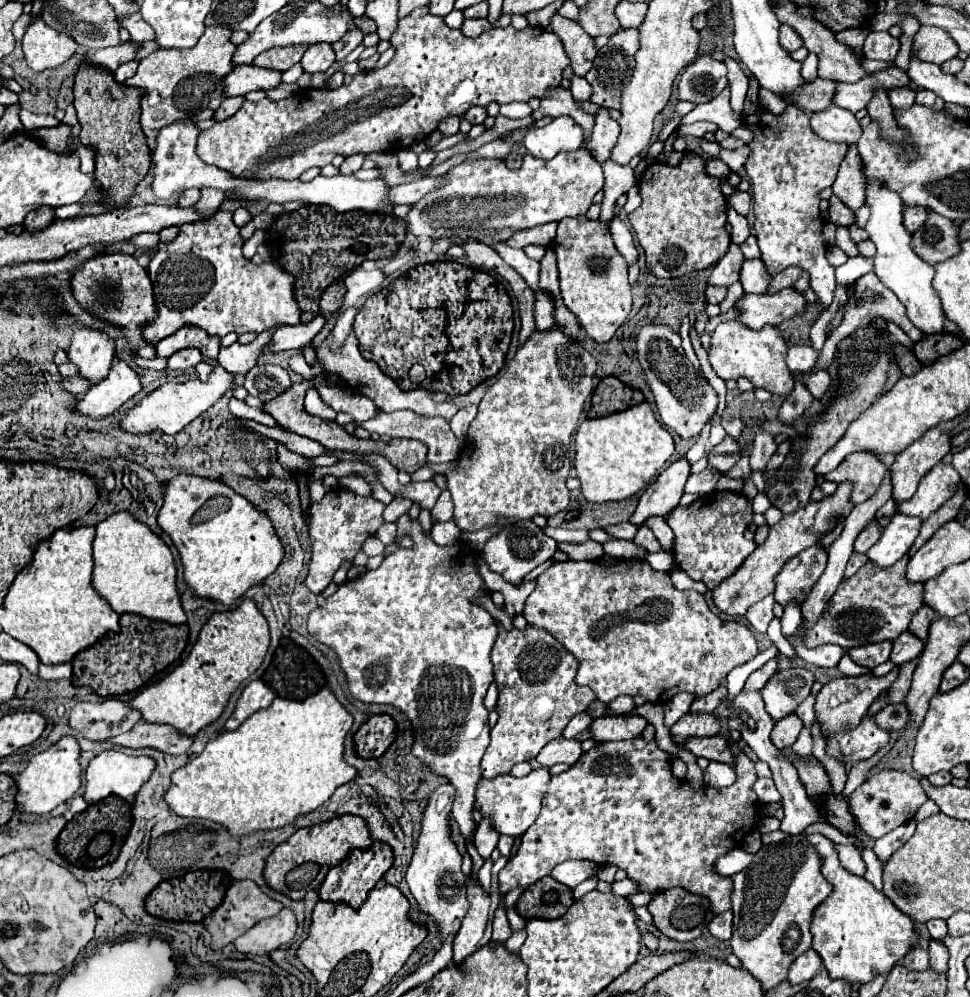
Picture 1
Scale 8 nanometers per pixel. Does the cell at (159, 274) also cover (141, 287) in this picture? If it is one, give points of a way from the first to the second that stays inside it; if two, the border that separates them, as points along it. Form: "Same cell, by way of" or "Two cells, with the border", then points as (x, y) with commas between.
Two cells, with the border (141, 328), (143, 324), (155, 319), (153, 285), (145, 266)

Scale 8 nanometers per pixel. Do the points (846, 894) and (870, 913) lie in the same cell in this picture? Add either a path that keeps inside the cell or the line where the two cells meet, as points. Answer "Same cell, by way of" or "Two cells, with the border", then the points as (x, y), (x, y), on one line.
Same cell, by way of (856, 904)

